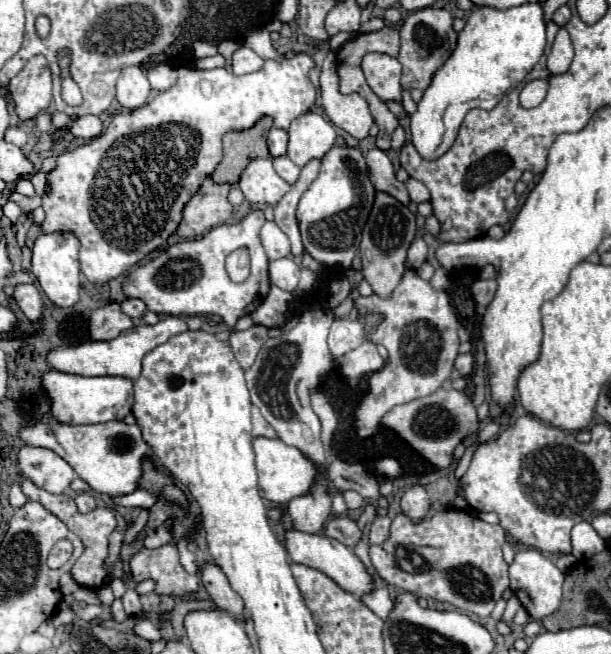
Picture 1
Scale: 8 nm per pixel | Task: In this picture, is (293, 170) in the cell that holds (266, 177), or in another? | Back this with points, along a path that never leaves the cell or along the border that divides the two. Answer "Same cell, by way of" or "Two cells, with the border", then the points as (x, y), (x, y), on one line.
Two cells, with the border (273, 159), (273, 167), (276, 171), (276, 174), (278, 174), (280, 178), (283, 178), (286, 182), (288, 182), (289, 185), (291, 185)

